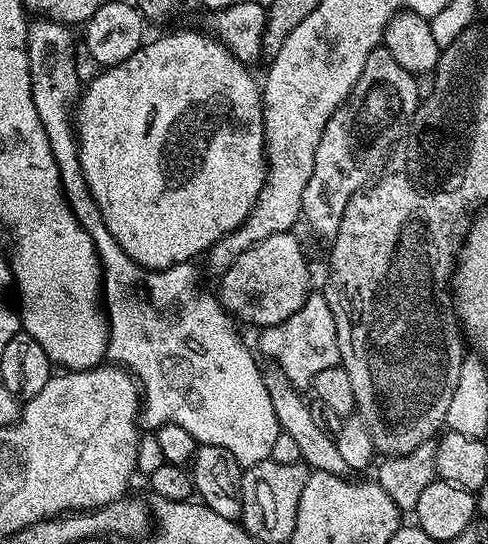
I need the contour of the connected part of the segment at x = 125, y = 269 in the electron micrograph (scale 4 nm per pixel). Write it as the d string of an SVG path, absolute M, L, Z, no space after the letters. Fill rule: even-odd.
M34 17L27 26L27 53L33 86L33 104L37 109L41 126L45 129L49 148L53 150L53 158L57 162L63 196L73 210L77 222L89 234L89 238L93 238L99 255L99 267L103 269L101 296L105 301L106 315L109 317L106 359L116 360L111 362L126 366L141 385L141 424L144 429L154 430L162 424L176 424L184 430L189 430L189 434L193 434L199 444L221 446L229 454L233 454L233 458L240 466L250 466L266 460L270 457L273 442L281 429L277 422L277 414L273 414L273 402L269 398L264 373L259 373L259 364L255 361L256 353L251 353L243 345L243 340L235 329L236 321L212 293L211 297L207 292L199 292L198 286L195 285L199 276L195 273L194 263L174 264L171 268L151 270L145 274L142 265L135 262L117 244L117 238L113 238L113 234L109 234L105 218L101 218L101 210L81 170L78 135L75 133L75 113L81 95L81 85L75 71L74 54L77 44L71 32L72 29L68 25L57 20Z

